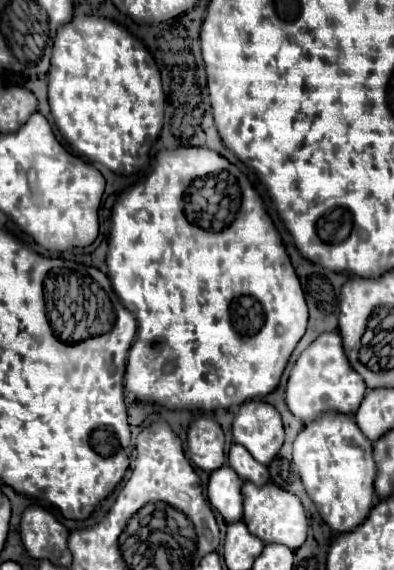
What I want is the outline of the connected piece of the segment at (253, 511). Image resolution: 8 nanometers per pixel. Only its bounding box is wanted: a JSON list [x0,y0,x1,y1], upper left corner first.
[241,481,308,551]

